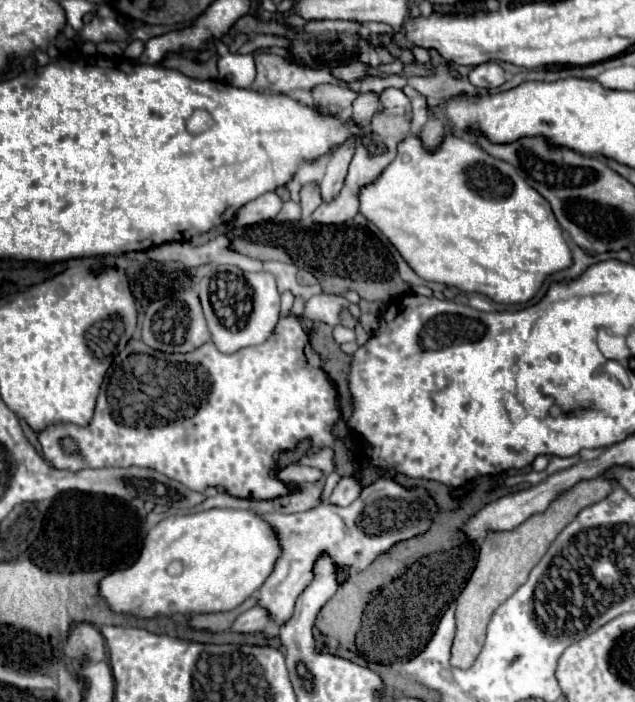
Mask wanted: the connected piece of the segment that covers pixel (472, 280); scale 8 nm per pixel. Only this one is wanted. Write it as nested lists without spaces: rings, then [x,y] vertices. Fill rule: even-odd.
[[[416,134],[402,140],[398,144],[398,156],[394,158],[394,162],[380,174],[380,178],[374,184],[362,188],[362,192],[360,192],[360,212],[368,220],[374,220],[374,224],[378,224],[378,228],[382,228],[382,232],[386,232],[386,236],[390,236],[390,242],[398,248],[398,252],[402,252],[404,260],[414,268],[414,272],[420,278],[424,278],[428,282],[440,282],[440,284],[446,284],[446,286],[454,286],[462,292],[478,292],[478,294],[484,294],[484,296],[488,296],[490,300],[494,300],[498,304],[524,304],[524,302],[532,300],[538,294],[542,282],[550,274],[572,266],[570,246],[566,244],[566,238],[564,238],[564,234],[562,234],[562,230],[560,230],[560,226],[558,226],[558,222],[556,222],[556,218],[550,210],[550,204],[534,188],[530,188],[522,180],[522,176],[518,176],[518,172],[514,172],[512,164],[506,164],[504,160],[498,160],[498,158],[490,156],[488,152],[478,148],[474,142],[462,140],[458,136],[446,136],[442,146],[432,154],[422,148],[422,142],[418,140]]]

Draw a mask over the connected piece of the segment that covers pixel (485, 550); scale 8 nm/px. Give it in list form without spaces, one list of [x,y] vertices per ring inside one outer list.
[[[602,474],[592,480],[580,480],[570,490],[564,490],[558,498],[554,498],[546,512],[532,514],[526,522],[522,522],[520,526],[516,526],[512,530],[502,530],[502,532],[490,530],[486,534],[486,538],[480,544],[478,564],[476,564],[466,588],[458,596],[456,638],[454,638],[454,646],[452,646],[450,664],[454,664],[456,668],[470,668],[470,664],[474,664],[478,652],[482,650],[486,626],[488,626],[492,614],[498,610],[498,606],[502,602],[506,602],[514,594],[514,590],[518,590],[526,582],[526,576],[530,574],[534,564],[538,564],[538,560],[546,554],[546,548],[550,548],[550,544],[554,542],[558,532],[562,532],[566,528],[566,524],[570,524],[574,520],[574,516],[578,516],[578,512],[582,508],[596,504],[598,500],[604,500],[614,490],[614,486],[616,486],[616,482],[604,478]]]

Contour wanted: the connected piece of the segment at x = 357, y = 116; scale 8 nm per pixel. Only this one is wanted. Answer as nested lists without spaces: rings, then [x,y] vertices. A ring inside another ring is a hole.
[[[362,94],[362,96],[358,96],[354,100],[350,116],[356,120],[358,126],[366,128],[370,124],[370,120],[372,120],[374,112],[376,112],[376,96],[374,94]]]

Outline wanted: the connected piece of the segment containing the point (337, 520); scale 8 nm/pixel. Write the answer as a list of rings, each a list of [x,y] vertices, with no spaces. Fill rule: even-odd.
[[[380,476],[374,484],[366,486],[350,506],[336,506],[322,502],[312,510],[296,514],[264,514],[280,538],[282,556],[270,578],[258,590],[260,606],[268,608],[274,620],[288,620],[294,612],[294,602],[302,590],[314,580],[314,564],[320,556],[330,556],[332,564],[346,568],[350,574],[368,568],[380,554],[388,552],[394,544],[422,536],[430,530],[438,504],[426,488],[404,488],[388,476]],[[390,498],[390,508],[388,508]]]

